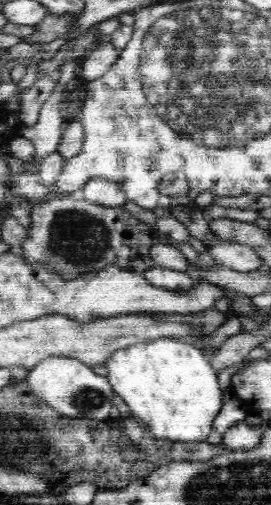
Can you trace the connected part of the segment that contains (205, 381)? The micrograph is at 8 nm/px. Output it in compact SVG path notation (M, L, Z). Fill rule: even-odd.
M158 338L142 342L113 353L103 365L113 392L123 399L130 412L151 428L153 436L169 440L206 440L211 434L213 420L224 405L224 393L219 389L216 370L211 367L210 358L189 341L176 338Z

